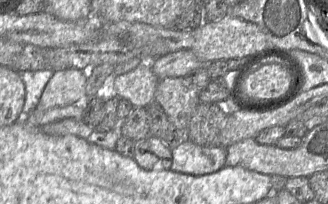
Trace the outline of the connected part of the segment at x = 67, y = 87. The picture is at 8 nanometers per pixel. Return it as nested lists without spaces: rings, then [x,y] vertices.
[[[65,69],[55,71],[46,84],[35,113],[58,107],[83,102],[86,95],[87,71]]]

